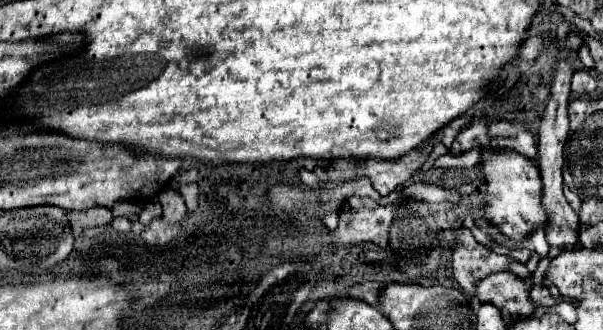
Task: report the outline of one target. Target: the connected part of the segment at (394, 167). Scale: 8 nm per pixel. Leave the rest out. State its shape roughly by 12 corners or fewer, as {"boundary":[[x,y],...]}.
{"boundary":[[434,144],[394,158],[368,160],[358,176],[388,196],[420,170]]}

